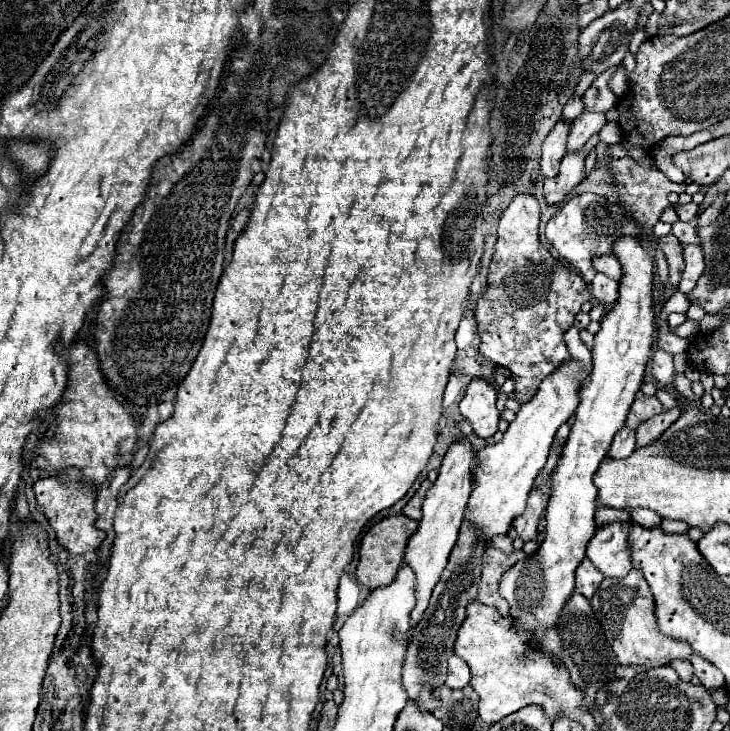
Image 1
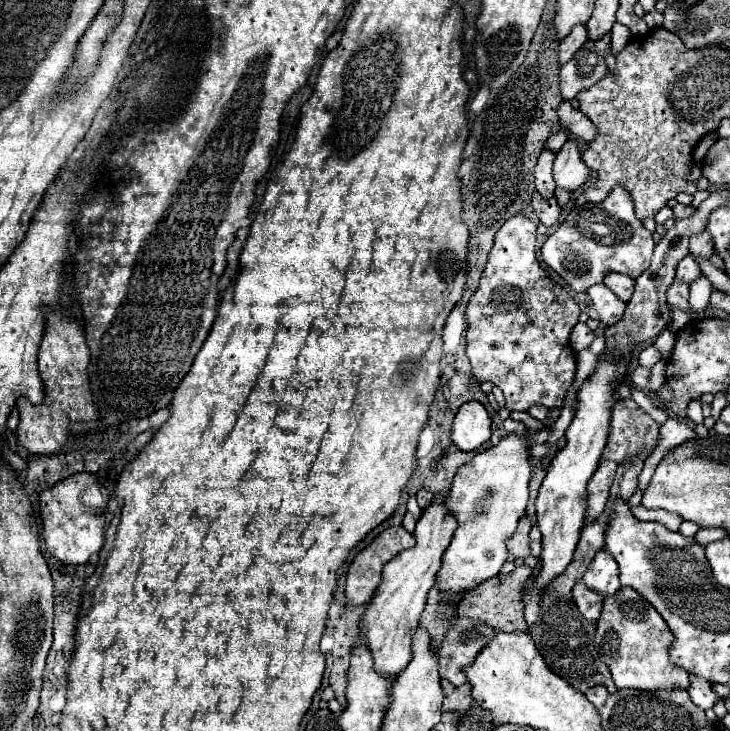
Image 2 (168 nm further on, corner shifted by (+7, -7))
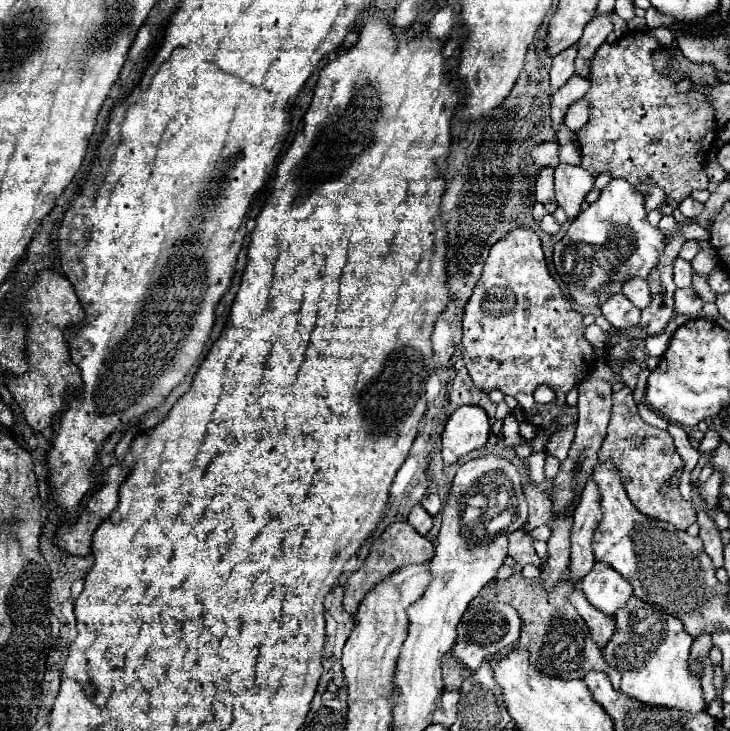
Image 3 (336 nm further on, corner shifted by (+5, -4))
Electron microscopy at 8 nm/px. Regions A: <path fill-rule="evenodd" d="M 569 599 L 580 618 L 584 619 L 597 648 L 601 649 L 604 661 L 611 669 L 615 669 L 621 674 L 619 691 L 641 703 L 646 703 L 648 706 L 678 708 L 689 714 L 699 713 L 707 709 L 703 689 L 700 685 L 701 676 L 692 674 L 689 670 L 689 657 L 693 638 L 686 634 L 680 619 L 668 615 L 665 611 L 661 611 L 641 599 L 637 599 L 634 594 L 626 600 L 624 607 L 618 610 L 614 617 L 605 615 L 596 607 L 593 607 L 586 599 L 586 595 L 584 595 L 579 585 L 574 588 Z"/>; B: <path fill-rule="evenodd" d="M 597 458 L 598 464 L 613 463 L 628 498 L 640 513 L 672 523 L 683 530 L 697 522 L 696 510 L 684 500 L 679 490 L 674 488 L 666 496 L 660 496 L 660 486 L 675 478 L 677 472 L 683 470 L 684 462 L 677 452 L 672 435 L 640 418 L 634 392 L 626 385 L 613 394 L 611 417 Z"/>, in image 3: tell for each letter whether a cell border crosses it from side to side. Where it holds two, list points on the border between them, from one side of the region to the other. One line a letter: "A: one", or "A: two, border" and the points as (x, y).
A: two, border (614, 617), (614, 628), (611, 637), (601, 649)
B: one

